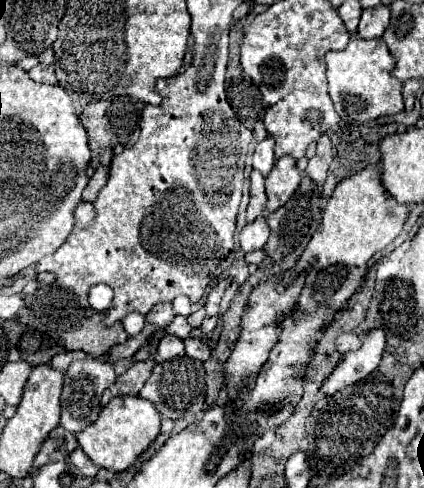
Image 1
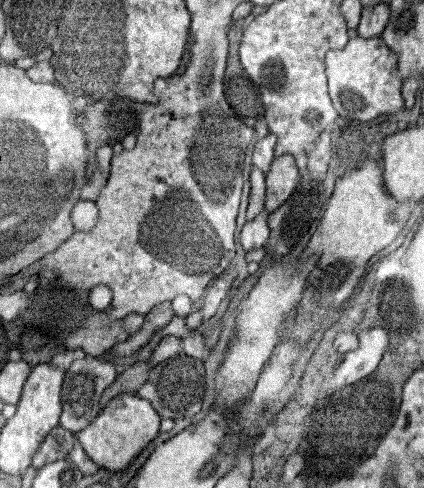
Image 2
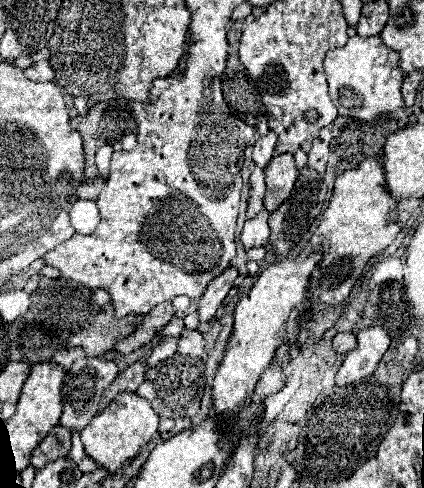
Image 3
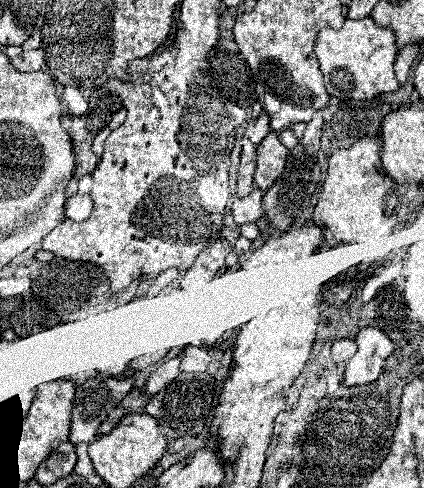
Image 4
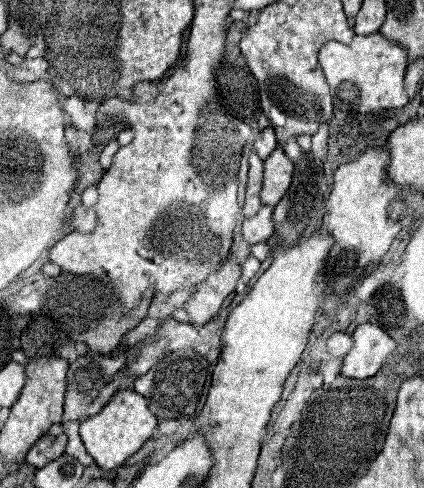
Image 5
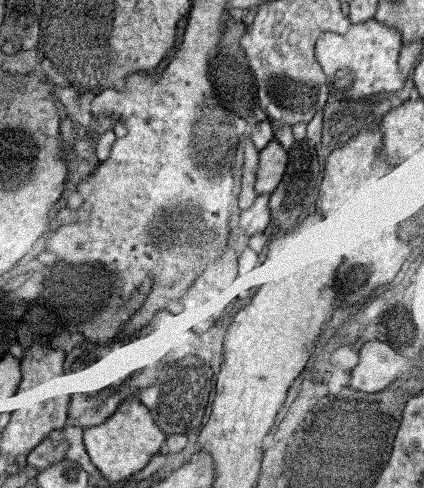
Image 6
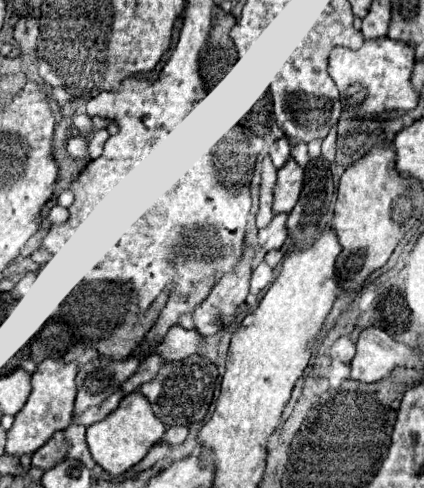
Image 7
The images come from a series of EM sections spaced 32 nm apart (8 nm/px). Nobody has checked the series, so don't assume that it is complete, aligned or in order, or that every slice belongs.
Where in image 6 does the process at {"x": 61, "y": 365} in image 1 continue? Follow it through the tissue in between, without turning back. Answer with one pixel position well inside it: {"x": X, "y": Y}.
{"x": 67, "y": 341}

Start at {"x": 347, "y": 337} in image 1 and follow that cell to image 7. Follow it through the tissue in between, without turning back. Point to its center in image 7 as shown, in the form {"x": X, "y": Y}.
{"x": 344, "y": 350}

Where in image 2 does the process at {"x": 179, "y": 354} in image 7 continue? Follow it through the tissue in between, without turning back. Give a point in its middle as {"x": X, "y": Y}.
{"x": 195, "y": 346}

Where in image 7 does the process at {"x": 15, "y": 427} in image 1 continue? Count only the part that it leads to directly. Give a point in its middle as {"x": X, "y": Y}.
{"x": 51, "y": 408}

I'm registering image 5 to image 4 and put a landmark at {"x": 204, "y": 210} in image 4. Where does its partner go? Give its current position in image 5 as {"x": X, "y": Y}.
{"x": 214, "y": 233}

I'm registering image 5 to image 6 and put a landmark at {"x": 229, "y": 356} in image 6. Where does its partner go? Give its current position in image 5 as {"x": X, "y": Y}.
{"x": 226, "y": 350}

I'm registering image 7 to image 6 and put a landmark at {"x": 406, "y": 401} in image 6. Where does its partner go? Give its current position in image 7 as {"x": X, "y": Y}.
{"x": 404, "y": 391}

